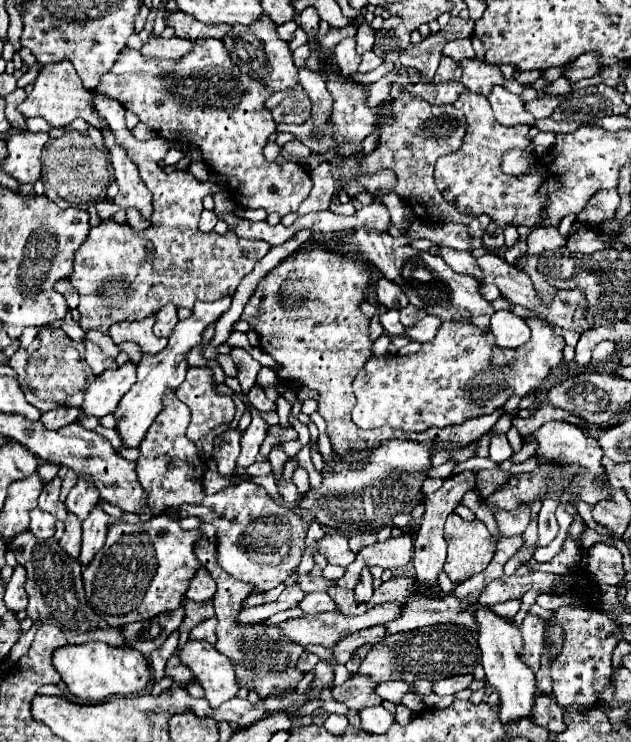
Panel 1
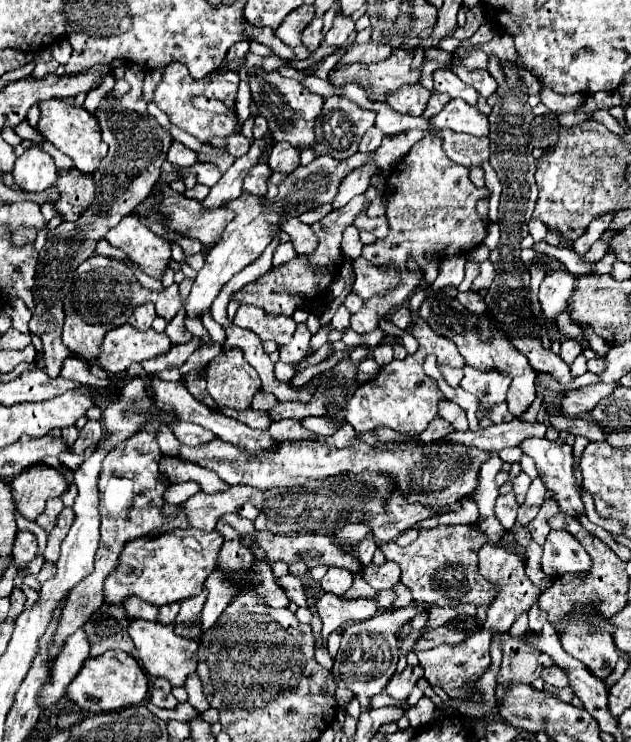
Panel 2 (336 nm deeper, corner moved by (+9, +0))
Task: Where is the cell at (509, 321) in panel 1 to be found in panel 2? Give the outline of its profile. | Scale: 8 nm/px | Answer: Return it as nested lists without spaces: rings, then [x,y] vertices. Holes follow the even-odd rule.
[[[466,365],[460,387],[474,393],[480,399],[480,409],[486,411],[492,405],[506,401],[510,381],[512,379],[508,375],[504,375],[496,369],[480,371],[480,369],[474,369],[474,367]]]

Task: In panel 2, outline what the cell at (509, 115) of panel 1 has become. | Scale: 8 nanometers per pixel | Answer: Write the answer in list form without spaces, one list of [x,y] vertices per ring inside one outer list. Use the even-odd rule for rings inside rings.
[[[436,69],[434,71],[434,91],[448,93],[452,99],[460,97],[472,107],[476,107],[478,97],[480,97],[480,93],[474,87],[462,83],[462,79],[458,79],[458,75],[454,75],[450,69]]]

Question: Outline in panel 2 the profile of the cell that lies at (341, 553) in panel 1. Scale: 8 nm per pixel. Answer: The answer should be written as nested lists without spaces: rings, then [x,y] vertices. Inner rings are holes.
[[[330,567],[320,581],[320,587],[334,595],[344,595],[352,587],[352,573],[340,567]]]

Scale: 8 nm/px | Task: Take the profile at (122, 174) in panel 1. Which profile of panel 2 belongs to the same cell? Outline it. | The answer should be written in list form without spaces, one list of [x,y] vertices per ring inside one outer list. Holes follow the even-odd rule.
[[[126,215],[116,227],[106,233],[106,239],[124,249],[142,271],[150,277],[160,277],[170,261],[170,245],[166,239],[154,235],[136,215]]]

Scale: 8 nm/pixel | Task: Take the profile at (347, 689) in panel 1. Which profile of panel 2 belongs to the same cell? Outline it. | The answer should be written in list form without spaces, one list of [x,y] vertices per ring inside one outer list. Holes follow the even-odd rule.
[[[406,667],[402,673],[394,673],[390,677],[390,681],[386,685],[386,693],[392,699],[404,701],[420,677],[422,677],[422,667]]]

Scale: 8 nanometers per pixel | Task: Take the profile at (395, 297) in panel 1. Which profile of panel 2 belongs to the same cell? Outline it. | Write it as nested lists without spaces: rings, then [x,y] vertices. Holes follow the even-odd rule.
[[[402,305],[402,307],[396,307],[394,309],[394,313],[388,317],[398,329],[408,329],[410,327],[410,323],[412,323],[412,315],[410,315],[410,311],[408,311],[408,307],[406,305]]]

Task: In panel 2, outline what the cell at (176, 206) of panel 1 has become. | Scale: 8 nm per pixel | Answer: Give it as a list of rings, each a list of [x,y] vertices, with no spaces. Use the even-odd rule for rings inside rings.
[[[96,255],[86,259],[78,269],[76,269],[76,283],[70,287],[66,299],[64,299],[64,311],[66,311],[66,323],[64,323],[64,333],[62,333],[62,343],[70,349],[80,359],[86,359],[88,363],[94,363],[102,351],[102,339],[104,335],[128,323],[132,317],[132,311],[142,305],[152,301],[156,305],[156,313],[164,317],[166,321],[172,321],[174,315],[182,307],[182,299],[178,293],[178,283],[172,283],[170,287],[164,287],[162,291],[150,291],[144,289],[138,279],[134,279],[132,269],[118,261],[110,259],[106,255]]]

